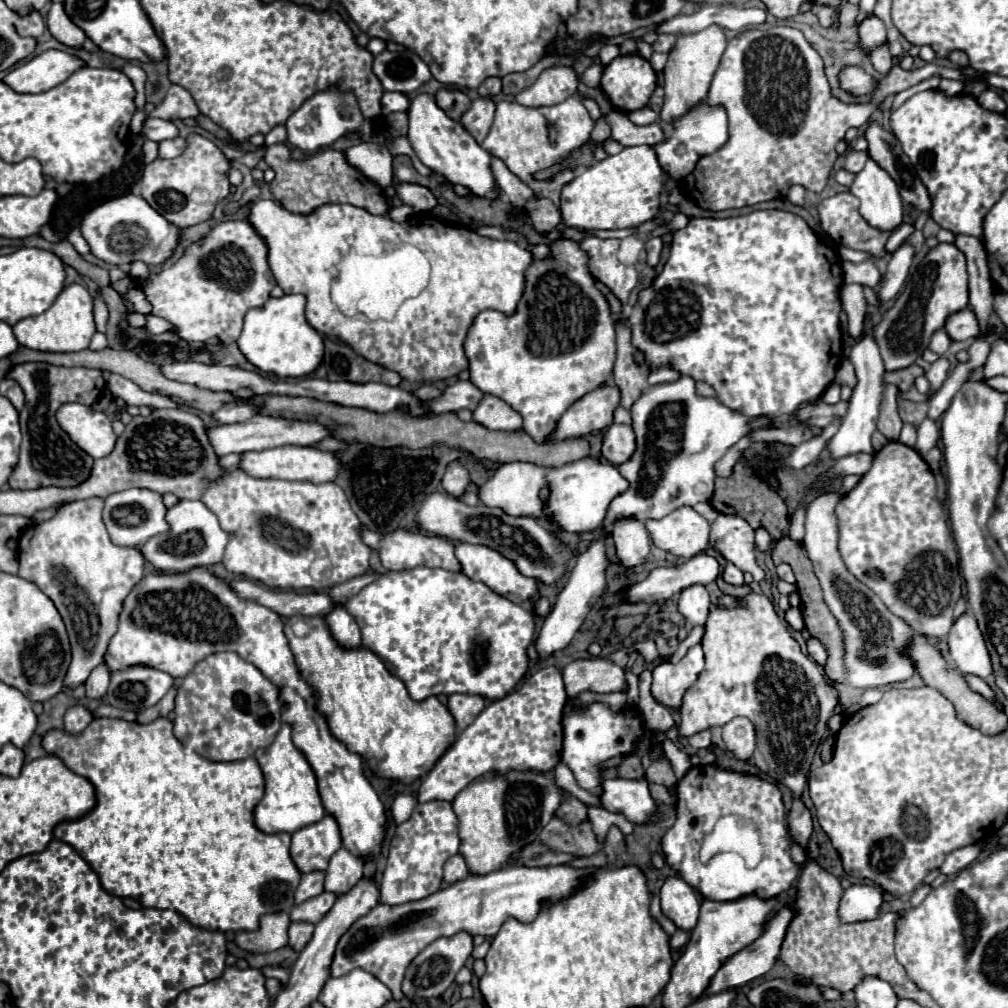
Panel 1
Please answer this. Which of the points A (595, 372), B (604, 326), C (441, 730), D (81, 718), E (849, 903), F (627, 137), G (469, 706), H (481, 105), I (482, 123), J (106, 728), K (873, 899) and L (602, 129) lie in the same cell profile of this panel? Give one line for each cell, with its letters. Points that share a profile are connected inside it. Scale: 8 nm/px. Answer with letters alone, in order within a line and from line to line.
A B
C
D
E K
F
G
H I
J
L

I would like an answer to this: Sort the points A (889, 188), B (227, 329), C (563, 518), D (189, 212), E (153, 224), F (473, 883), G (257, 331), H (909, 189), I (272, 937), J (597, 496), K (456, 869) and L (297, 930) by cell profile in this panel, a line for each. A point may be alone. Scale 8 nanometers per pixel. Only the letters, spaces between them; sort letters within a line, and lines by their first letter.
A
B
C J
D
E
F
G
H
I
K
L

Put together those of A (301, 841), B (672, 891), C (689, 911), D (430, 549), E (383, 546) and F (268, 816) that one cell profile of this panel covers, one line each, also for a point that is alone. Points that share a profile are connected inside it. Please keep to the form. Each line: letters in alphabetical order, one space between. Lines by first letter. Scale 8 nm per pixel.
A
B C
D E
F

